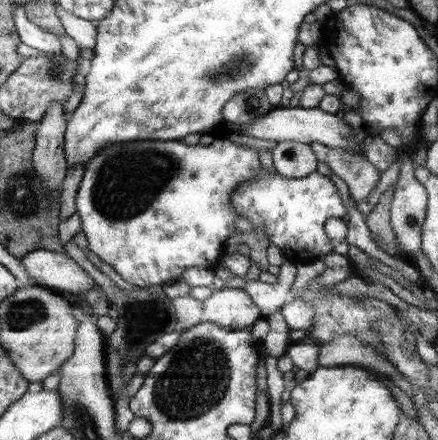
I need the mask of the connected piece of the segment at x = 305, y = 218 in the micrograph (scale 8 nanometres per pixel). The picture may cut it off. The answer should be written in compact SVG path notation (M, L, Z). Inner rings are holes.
M262 169L260 175L253 181L246 181L244 185L237 188L236 192L232 194L231 203L238 214L252 222L254 229L261 228L266 233L270 243L283 251L286 261L296 264L305 263L311 258L323 258L327 254L333 253L333 245L338 241L327 236L324 228L325 221L329 217L337 217L346 224L348 220L348 211L341 201L337 187L329 176L317 171L307 177L287 179L277 172L267 174Z

